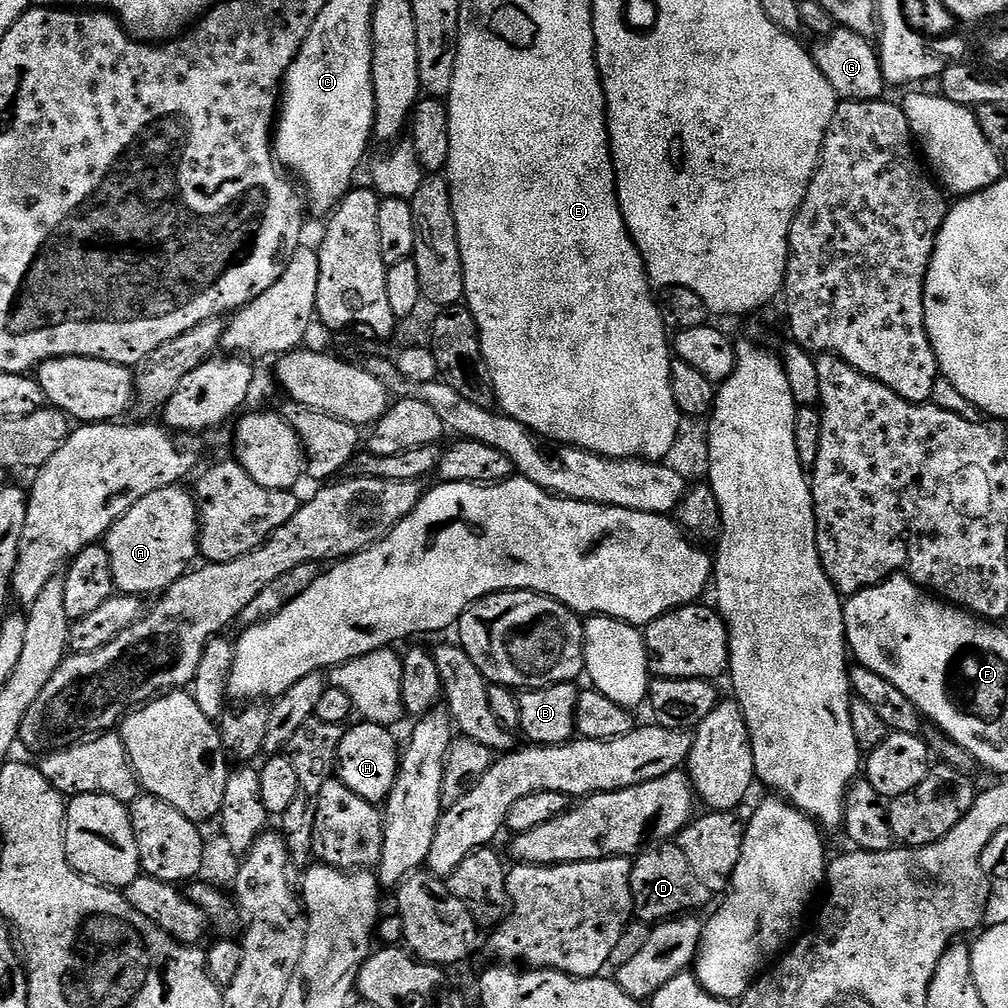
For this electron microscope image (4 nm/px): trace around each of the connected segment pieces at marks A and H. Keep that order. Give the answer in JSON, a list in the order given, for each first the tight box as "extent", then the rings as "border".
[{"extent":[106,486,199,598],"border":[[[184,486],[154,490],[142,502],[134,502],[106,537],[115,591],[141,598],[147,598],[151,592],[167,592],[179,576],[189,571],[191,564],[188,563],[197,559],[199,530],[195,495]]]},{"extent":[334,723,401,806],"border":[[[356,723],[345,731],[342,742],[338,746],[334,772],[347,788],[358,794],[358,798],[380,806],[388,799],[396,781],[396,772],[400,768],[401,749],[398,744],[396,748],[396,740],[388,733],[391,731],[385,725]]]}]

